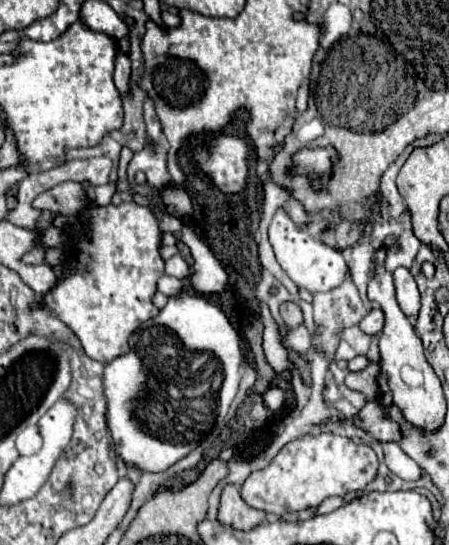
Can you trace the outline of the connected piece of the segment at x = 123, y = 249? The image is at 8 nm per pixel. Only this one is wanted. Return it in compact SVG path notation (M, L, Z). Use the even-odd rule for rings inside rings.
M122 202L120 206L110 204L104 208L88 204L82 212L80 224L82 226L76 226L64 244L64 264L72 268L72 276L56 282L56 286L44 296L44 304L52 308L66 326L70 326L92 360L108 364L128 352L128 336L134 328L138 328L142 320L150 320L150 316L158 314L158 308L152 304L152 294L156 292L156 280L164 274L164 260L158 254L160 228L152 210L136 202Z

